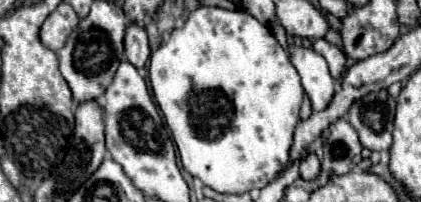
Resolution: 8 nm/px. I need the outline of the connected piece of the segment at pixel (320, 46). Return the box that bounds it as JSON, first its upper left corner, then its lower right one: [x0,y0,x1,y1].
[313,39,345,79]

